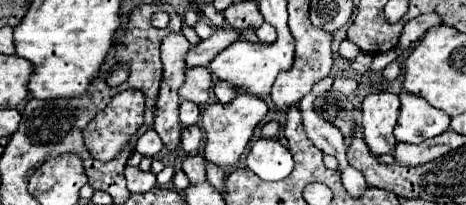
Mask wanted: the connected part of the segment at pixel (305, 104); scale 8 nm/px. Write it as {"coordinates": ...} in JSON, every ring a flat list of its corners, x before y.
{"coordinates":[[329,76,317,82,310,94,306,94,300,102,300,112,302,112,302,118,304,118,304,130,308,134,308,138,312,140,312,144,316,148,320,148,324,154,332,154,338,158,338,172,342,174,342,170,348,166,348,160,346,160,346,144,344,144,344,136,340,134,340,130,322,120,316,112,314,112,314,100,316,96,322,95,324,92,330,90,333,84,333,79]]}

